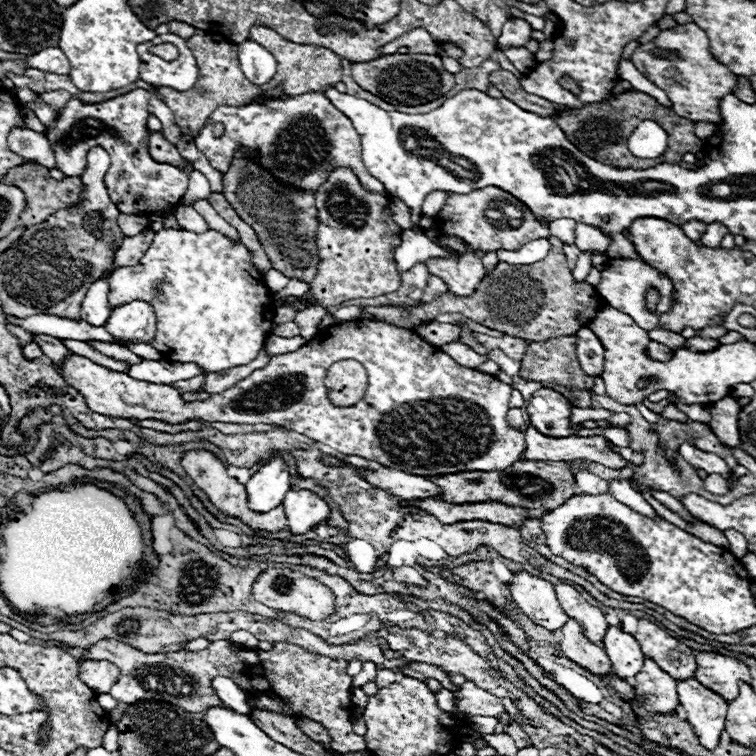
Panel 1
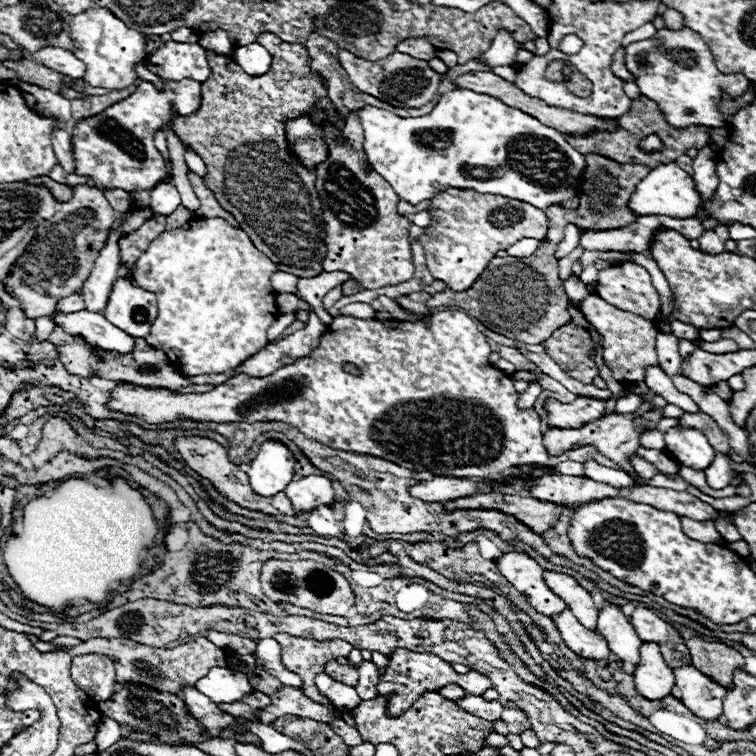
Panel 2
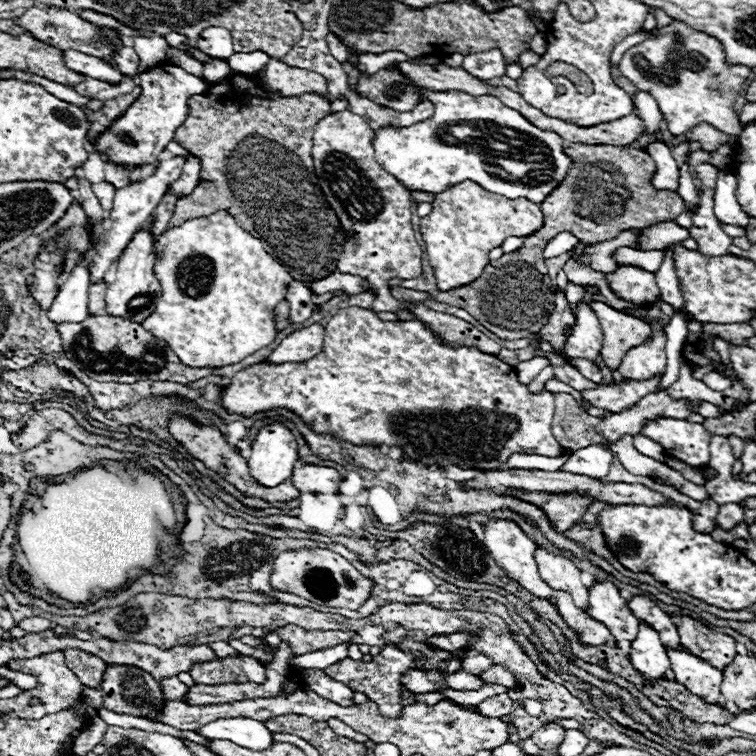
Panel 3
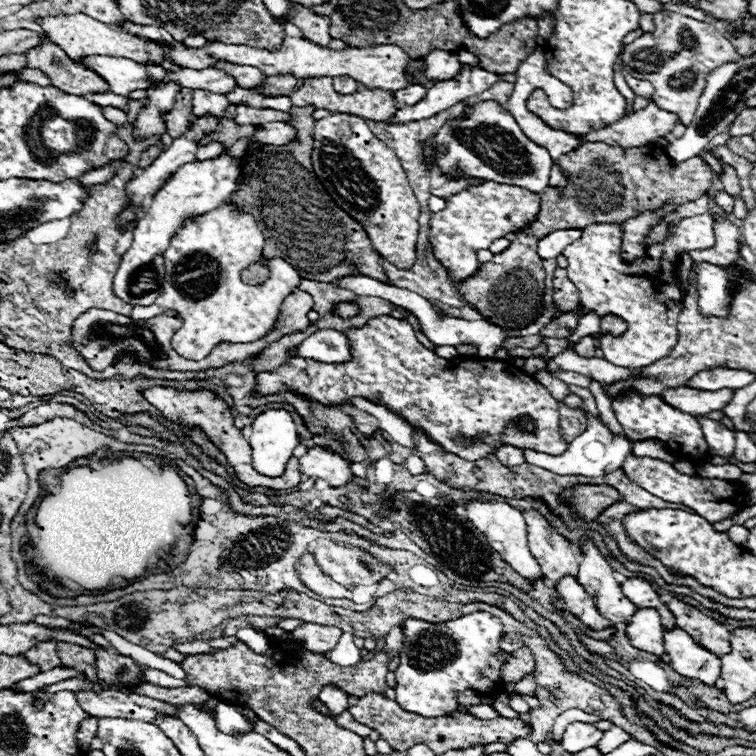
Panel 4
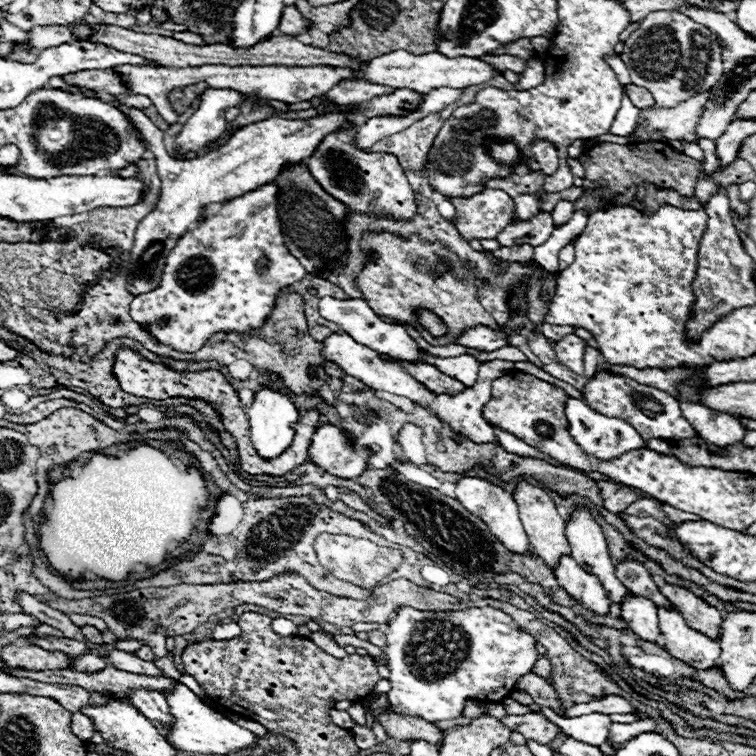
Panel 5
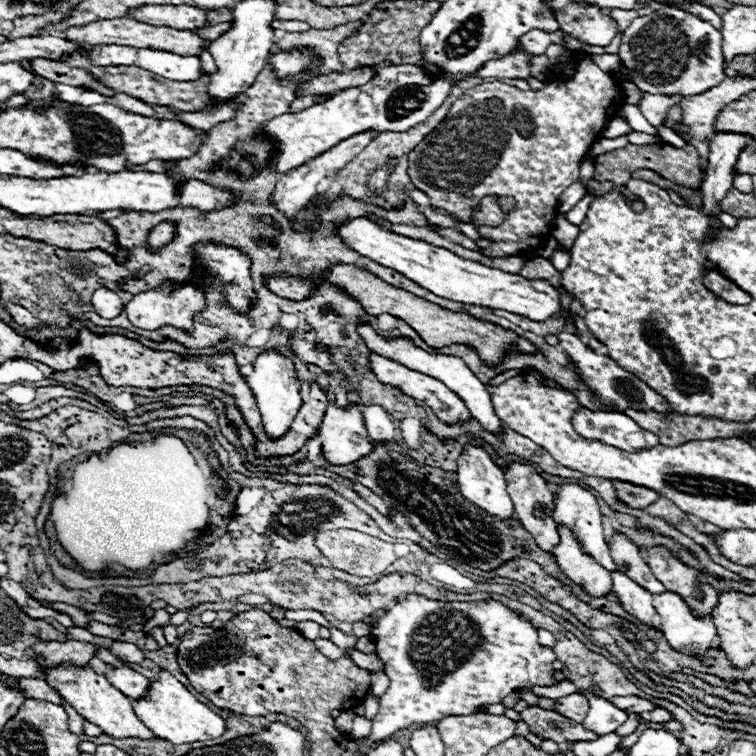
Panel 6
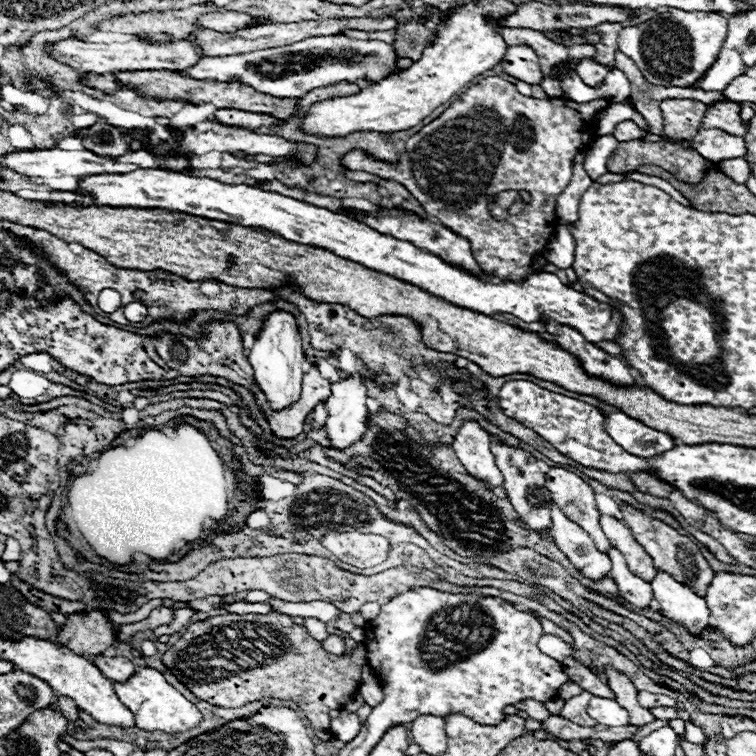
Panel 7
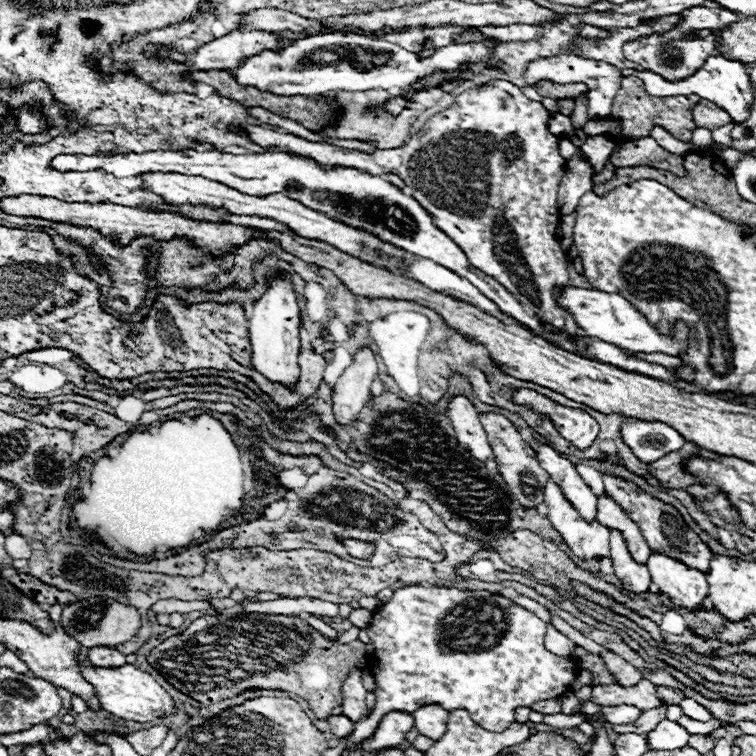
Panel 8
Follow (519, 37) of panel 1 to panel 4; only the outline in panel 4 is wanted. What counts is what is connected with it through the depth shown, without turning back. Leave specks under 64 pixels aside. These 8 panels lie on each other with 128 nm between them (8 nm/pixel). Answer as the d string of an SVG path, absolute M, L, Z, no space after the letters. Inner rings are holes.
M466 66L464 74L456 76L452 82L438 82L436 86L428 88L426 96L416 104L416 106L402 106L396 110L396 114L388 120L392 124L408 124L414 120L430 118L440 114L442 110L452 108L454 104L484 92L490 88L498 76L494 72L476 68L476 66Z

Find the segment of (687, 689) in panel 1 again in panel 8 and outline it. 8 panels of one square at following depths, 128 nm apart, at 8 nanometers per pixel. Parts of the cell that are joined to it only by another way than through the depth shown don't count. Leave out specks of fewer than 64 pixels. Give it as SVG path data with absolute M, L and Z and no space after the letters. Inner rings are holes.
M652 552L646 566L652 580L658 584L658 590L680 600L684 608L696 608L708 594L708 582L700 570L688 568L664 552Z

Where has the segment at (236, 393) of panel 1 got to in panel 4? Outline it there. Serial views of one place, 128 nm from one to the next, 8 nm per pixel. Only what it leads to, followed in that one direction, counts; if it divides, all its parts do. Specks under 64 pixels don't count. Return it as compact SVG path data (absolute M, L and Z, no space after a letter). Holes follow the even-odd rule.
M380 316L368 320L360 328L350 328L348 334L350 350L354 360L348 364L324 364L324 362L296 362L292 358L284 366L260 372L258 374L258 390L262 394L272 394L278 390L296 388L308 398L314 398L322 404L350 400L352 396L366 398L370 402L380 402L388 406L392 412L406 418L412 426L424 428L432 440L436 440L446 452L458 454L464 460L480 460L486 458L488 452L496 452L500 444L510 444L516 448L528 448L552 456L564 454L568 442L560 434L560 402L550 396L550 392L532 376L528 376L522 368L516 368L506 360L480 360L480 358L464 358L456 360L438 358L432 350L424 348L414 334L414 328L406 320L398 320L392 316Z

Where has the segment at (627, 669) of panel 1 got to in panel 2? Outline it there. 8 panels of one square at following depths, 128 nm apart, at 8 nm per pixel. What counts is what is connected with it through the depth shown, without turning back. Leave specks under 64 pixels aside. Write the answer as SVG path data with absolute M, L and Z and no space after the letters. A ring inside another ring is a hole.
M606 602L598 612L598 630L608 638L608 646L618 660L630 660L634 666L640 654L640 638L632 626L632 622L622 614L622 610Z

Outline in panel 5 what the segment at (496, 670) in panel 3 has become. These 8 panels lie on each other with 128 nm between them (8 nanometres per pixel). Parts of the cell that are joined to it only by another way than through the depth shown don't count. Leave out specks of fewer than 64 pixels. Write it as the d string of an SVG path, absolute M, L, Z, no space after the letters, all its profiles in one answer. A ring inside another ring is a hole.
M540 656L538 660L536 660L536 666L534 666L534 674L538 674L538 676L542 676L544 680L552 680L552 664L548 662L548 658L544 658L544 656Z

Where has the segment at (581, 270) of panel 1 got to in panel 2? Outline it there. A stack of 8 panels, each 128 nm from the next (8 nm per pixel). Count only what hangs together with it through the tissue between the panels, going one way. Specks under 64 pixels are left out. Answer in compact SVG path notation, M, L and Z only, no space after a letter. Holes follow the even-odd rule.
M568 278L568 280L564 280L564 288L566 288L570 300L574 300L574 302L578 302L578 304L590 294L578 278Z

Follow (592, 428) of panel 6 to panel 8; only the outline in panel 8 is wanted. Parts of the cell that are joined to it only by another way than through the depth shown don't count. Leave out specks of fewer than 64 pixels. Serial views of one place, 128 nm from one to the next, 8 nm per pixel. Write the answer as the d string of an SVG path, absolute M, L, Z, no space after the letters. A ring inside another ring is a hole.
M632 418L624 422L622 438L632 448L632 452L644 462L654 462L656 458L662 458L664 454L678 450L685 444L680 432L664 422Z

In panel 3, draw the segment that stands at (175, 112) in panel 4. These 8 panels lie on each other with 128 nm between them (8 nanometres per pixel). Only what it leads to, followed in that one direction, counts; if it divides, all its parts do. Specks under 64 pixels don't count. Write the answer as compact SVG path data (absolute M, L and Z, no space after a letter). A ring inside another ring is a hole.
M238 74L230 76L228 102L206 94L192 96L188 100L188 116L184 124L176 128L174 140L202 160L200 176L208 182L198 184L192 194L176 202L168 226L182 226L186 220L226 210L244 230L268 242L264 250L278 262L284 262L284 266L290 266L292 276L306 276L302 278L304 282L314 282L336 272L336 262L348 234L328 206L312 164L314 126L320 118L328 116L328 112L330 102L316 94L284 98ZM272 142L282 148L272 148Z

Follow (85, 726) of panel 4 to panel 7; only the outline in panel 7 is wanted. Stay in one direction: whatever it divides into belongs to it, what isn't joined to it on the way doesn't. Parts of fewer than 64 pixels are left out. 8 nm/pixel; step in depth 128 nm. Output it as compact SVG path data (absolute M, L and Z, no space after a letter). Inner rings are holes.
M58 696L58 710L60 710L70 722L76 722L76 720L78 720L78 708L76 708L76 704L74 704L68 696Z

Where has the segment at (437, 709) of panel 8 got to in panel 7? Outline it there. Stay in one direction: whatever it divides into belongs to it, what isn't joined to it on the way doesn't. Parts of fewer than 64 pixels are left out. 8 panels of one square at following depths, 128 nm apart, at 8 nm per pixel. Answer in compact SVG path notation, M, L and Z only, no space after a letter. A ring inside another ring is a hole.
M422 714L410 724L412 740L420 744L422 752L428 754L442 754L446 750L446 732L444 732L444 718L432 716L432 714Z

